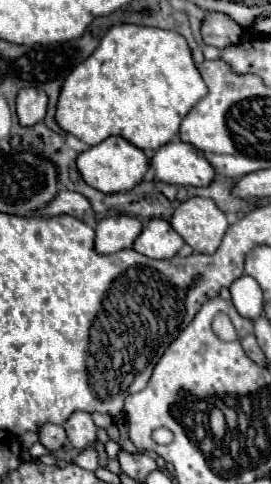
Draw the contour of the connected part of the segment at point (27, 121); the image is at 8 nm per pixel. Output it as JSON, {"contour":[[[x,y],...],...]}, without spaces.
{"contour":[[[21,88],[17,94],[17,116],[21,126],[33,126],[45,118],[47,94],[39,88]]]}

